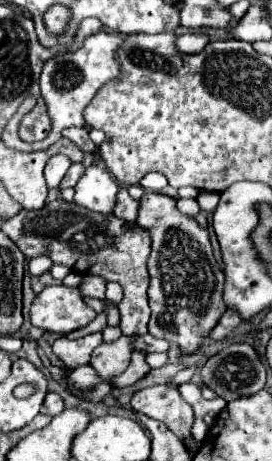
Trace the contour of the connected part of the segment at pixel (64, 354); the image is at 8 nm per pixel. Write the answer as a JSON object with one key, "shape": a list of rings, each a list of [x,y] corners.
{"shape":[[[91,333],[81,339],[75,339],[75,341],[71,341],[67,337],[59,337],[53,343],[53,353],[63,361],[65,367],[75,369],[79,365],[89,363],[89,355],[99,343],[101,343],[101,333]]]}

